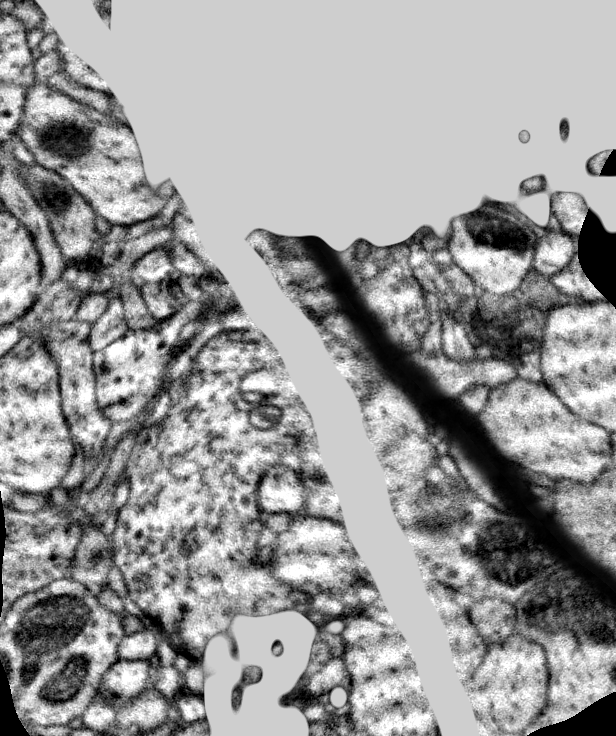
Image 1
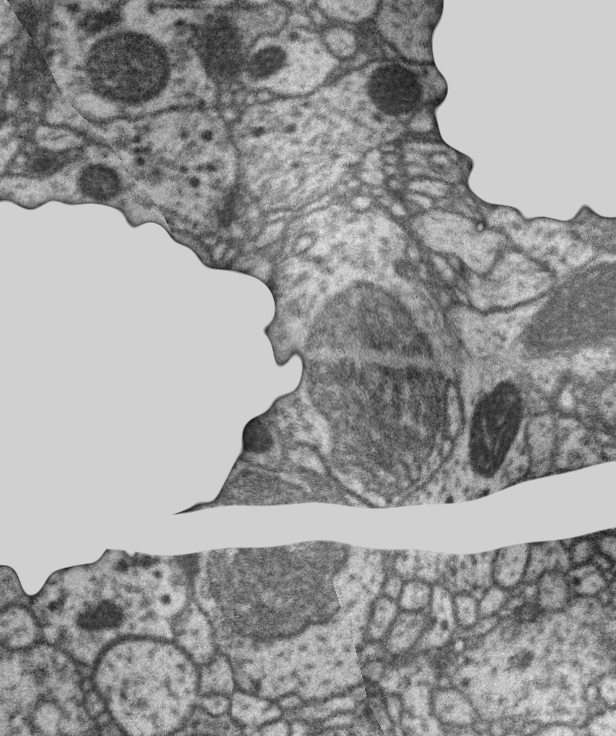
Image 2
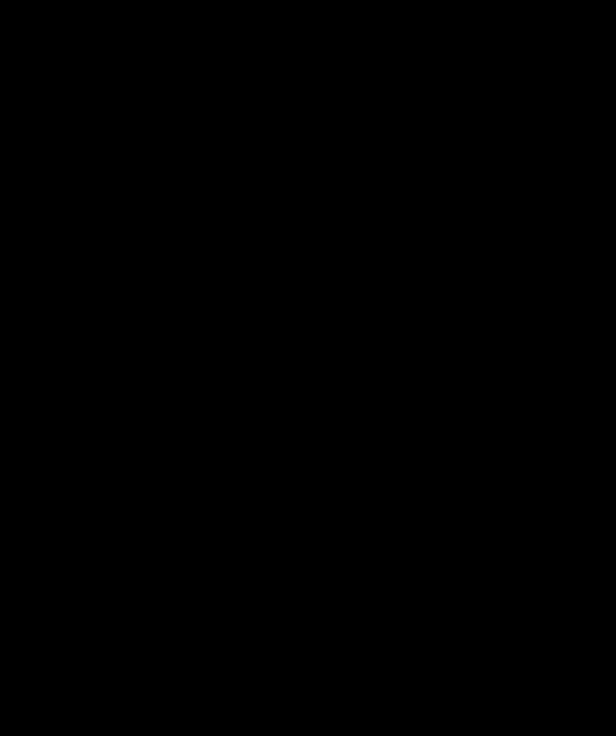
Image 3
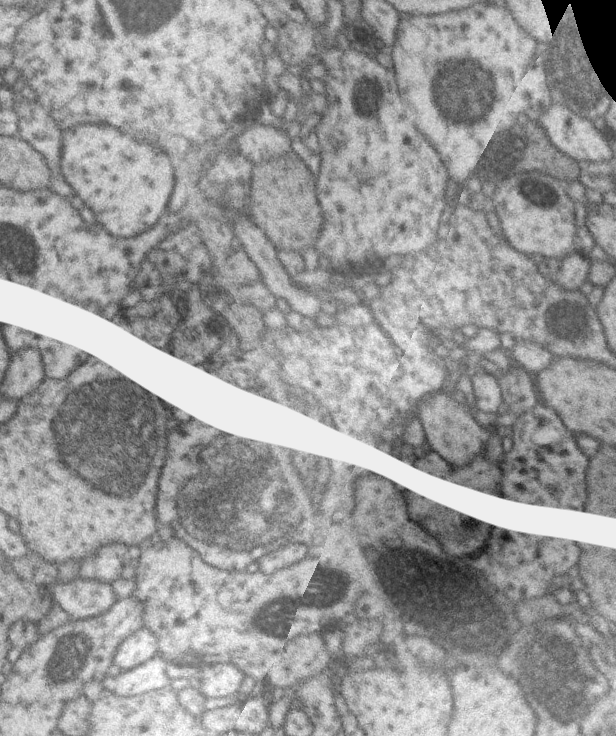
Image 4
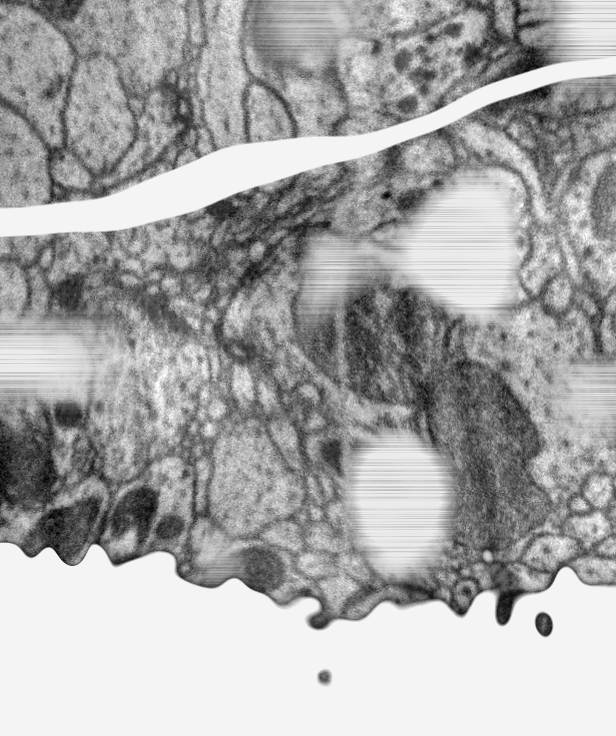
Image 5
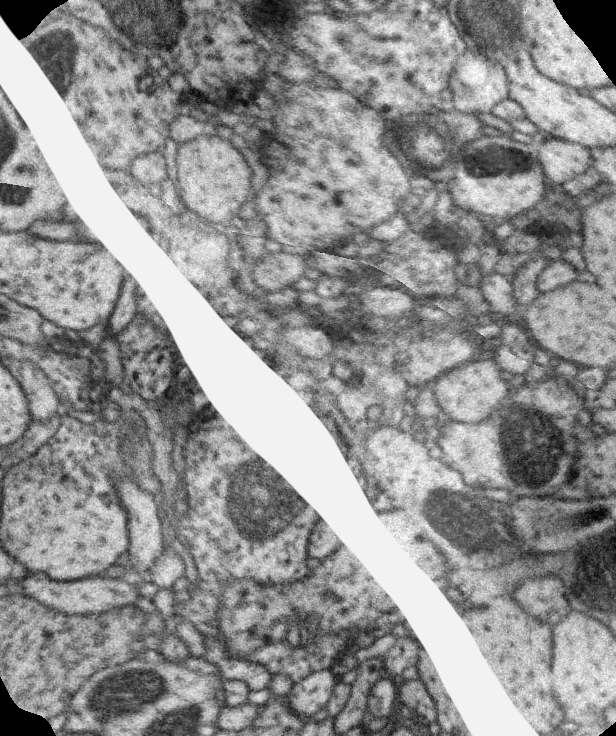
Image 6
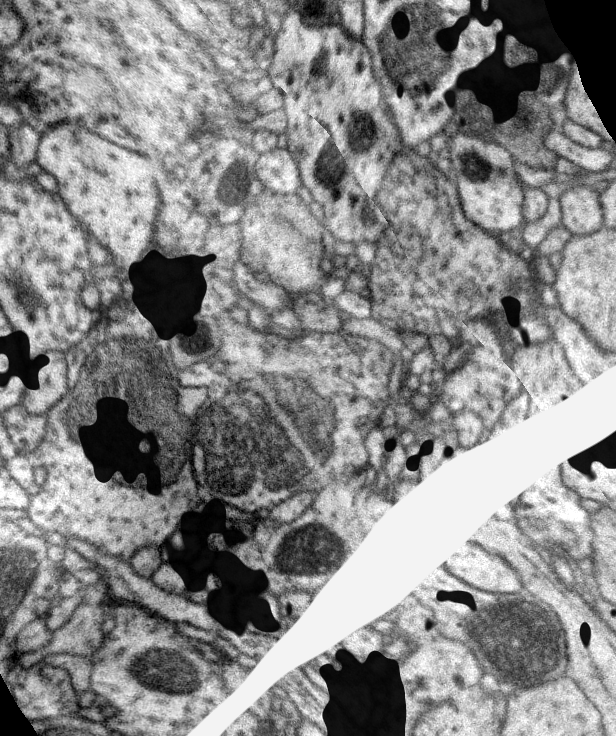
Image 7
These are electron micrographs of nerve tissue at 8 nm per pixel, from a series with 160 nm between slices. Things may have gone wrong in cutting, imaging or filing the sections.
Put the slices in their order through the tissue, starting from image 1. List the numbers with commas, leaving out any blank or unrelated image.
1, 6, 4, 2, 7, 5

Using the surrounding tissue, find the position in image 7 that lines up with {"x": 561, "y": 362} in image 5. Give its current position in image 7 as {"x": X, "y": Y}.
{"x": 119, "y": 546}

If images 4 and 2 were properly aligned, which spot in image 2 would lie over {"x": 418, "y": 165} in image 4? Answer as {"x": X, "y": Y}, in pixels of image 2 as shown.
{"x": 169, "y": 130}

